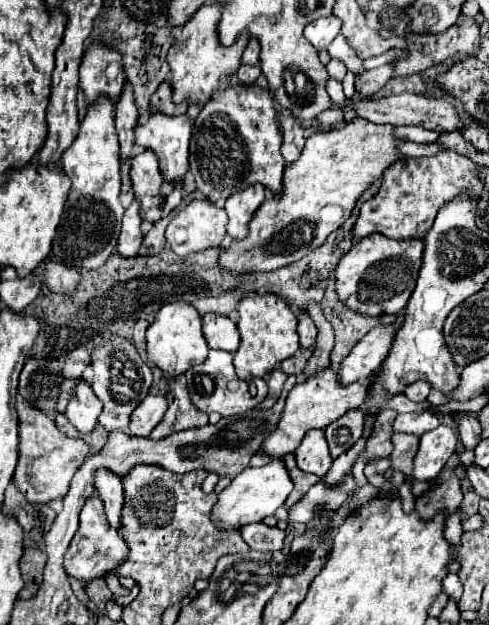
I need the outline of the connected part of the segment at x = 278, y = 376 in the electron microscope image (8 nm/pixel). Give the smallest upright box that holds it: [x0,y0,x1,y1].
[259,367,287,409]

